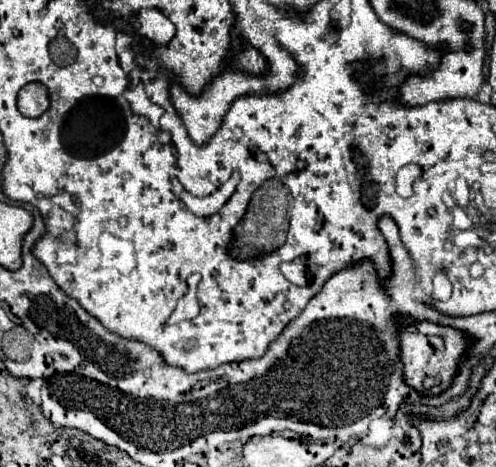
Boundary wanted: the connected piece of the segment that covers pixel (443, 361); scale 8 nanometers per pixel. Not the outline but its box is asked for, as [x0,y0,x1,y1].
[399,322,465,394]

